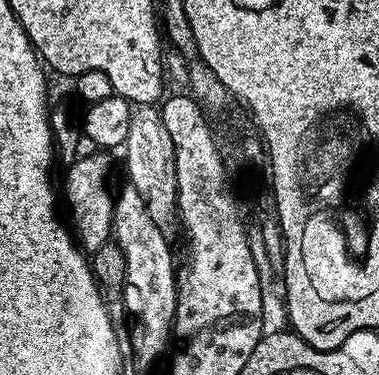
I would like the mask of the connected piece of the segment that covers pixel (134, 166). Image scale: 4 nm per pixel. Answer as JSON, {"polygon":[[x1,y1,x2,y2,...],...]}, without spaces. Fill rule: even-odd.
{"polygon":[[140,105,134,109,124,152,126,152,126,173,130,176,127,177,129,184,134,185,141,198,146,201,148,213,164,237,173,238,173,233,177,234,180,229,176,159,172,135,168,135,168,127,164,127,162,114,154,105]]}

